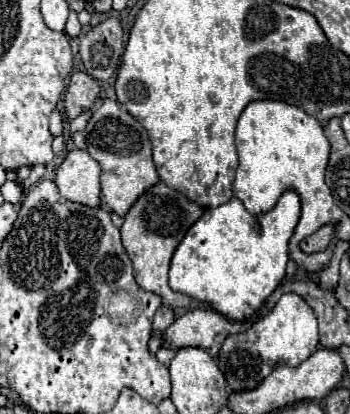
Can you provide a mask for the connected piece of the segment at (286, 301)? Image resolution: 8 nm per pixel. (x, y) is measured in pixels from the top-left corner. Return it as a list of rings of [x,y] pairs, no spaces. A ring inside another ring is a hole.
[[[289,292],[279,298],[279,302],[273,306],[273,310],[257,320],[247,332],[241,334],[229,334],[217,354],[217,366],[221,368],[229,390],[233,392],[245,392],[257,388],[271,372],[269,366],[299,366],[303,360],[307,360],[319,344],[319,332],[317,332],[317,316],[313,310],[309,310],[307,302]]]

